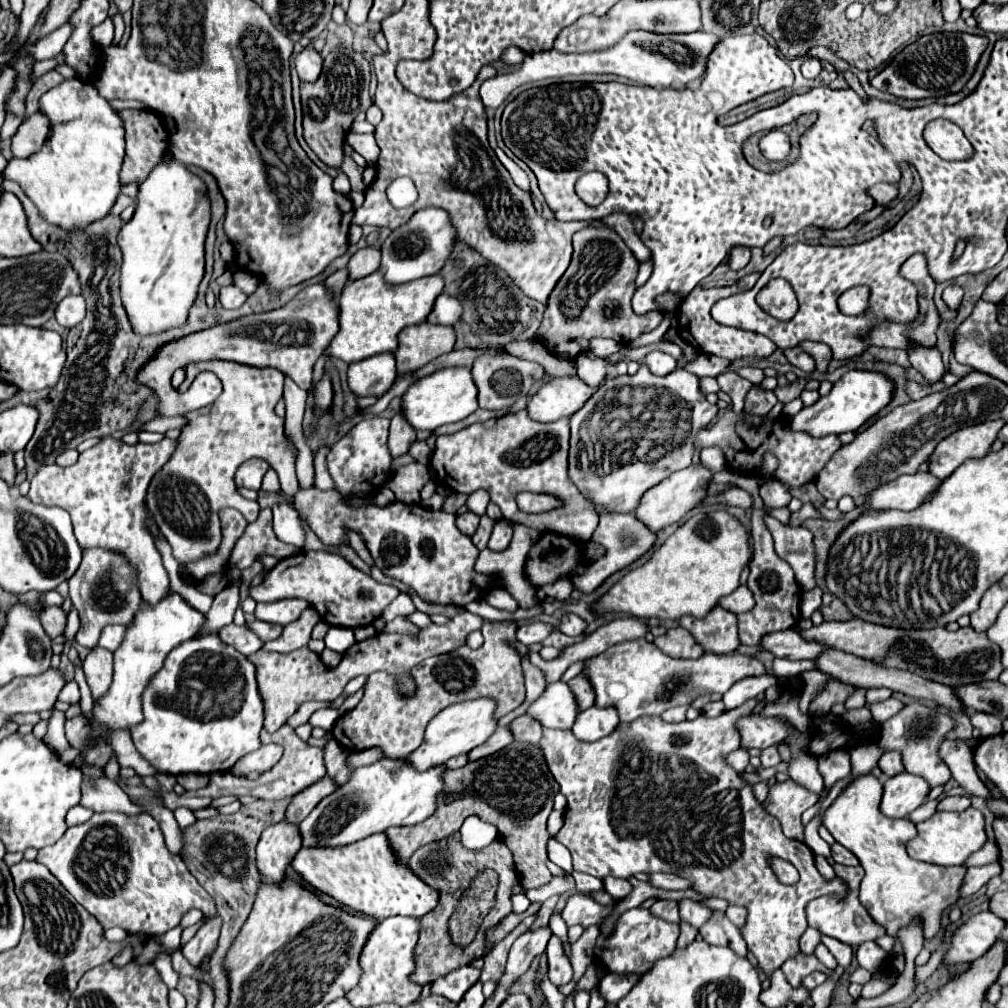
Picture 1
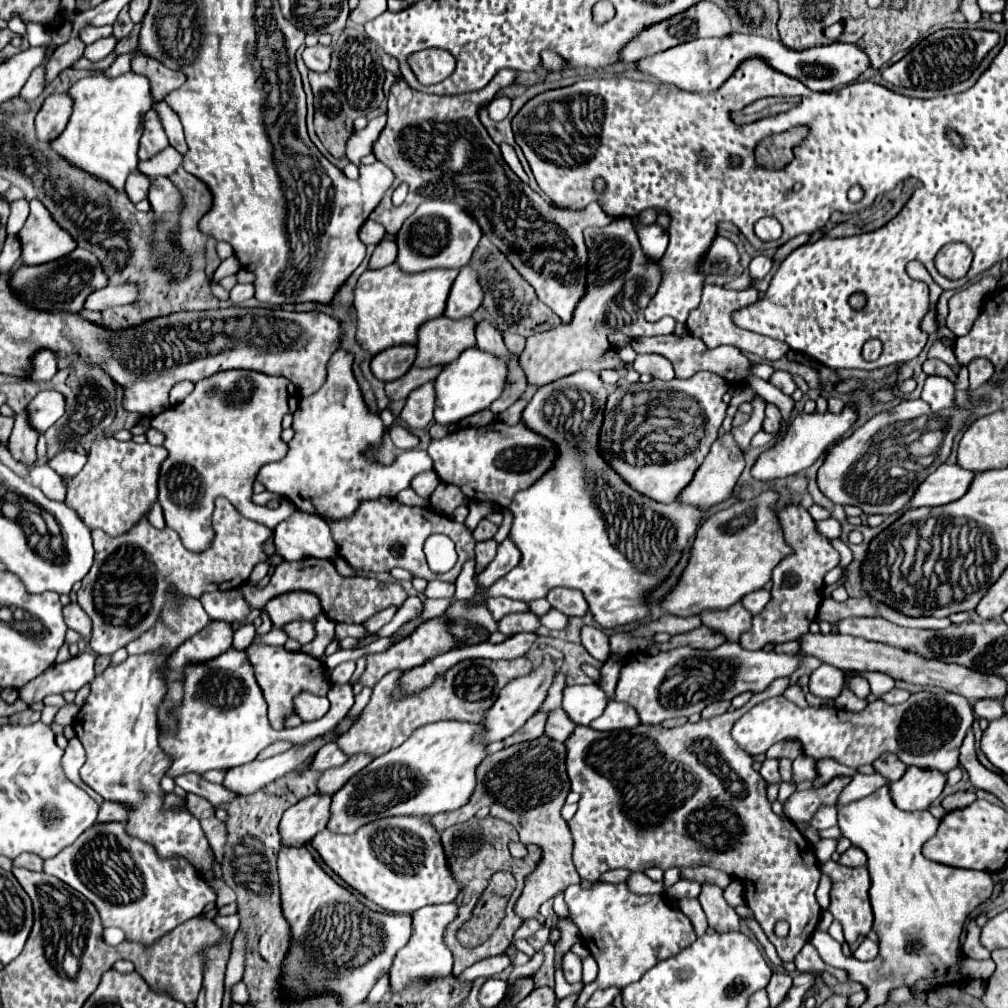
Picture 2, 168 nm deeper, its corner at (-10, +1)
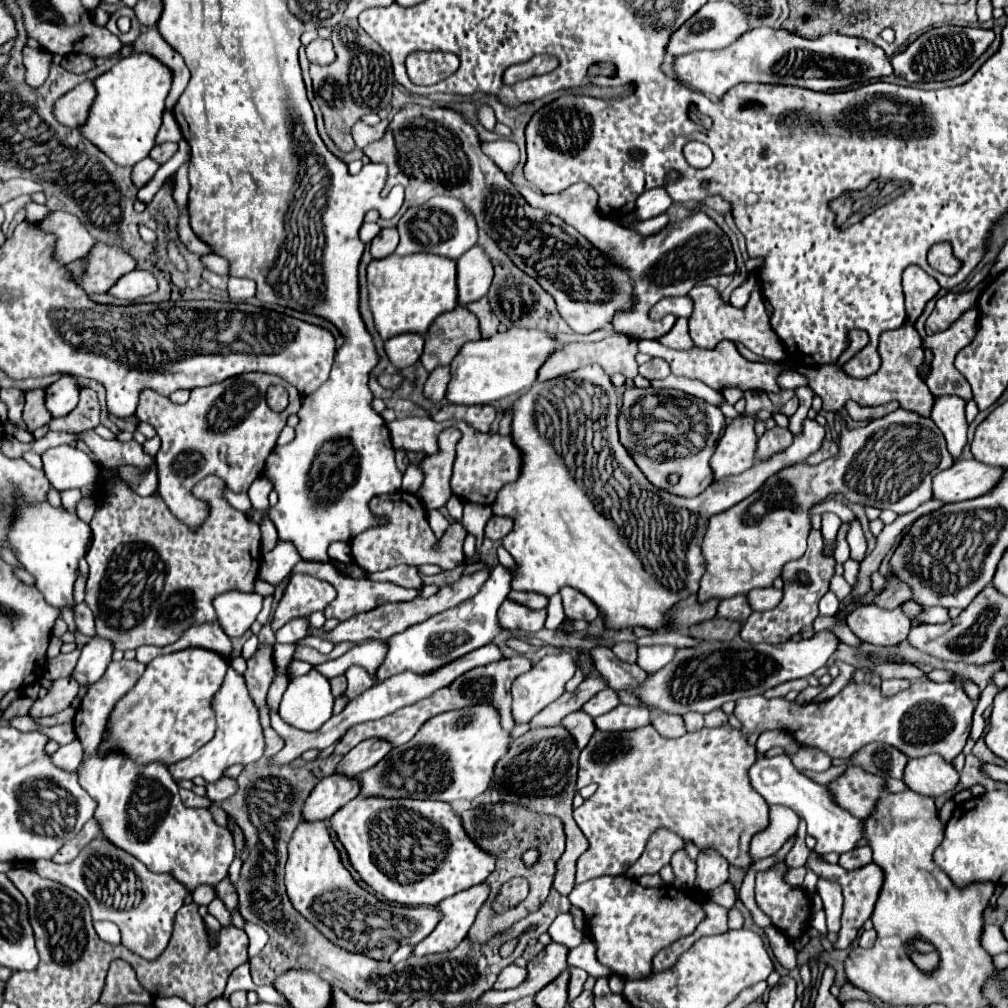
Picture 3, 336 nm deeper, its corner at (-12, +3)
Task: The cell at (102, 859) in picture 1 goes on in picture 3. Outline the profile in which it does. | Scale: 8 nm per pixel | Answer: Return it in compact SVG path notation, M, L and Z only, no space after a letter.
M103 836L91 840L69 864L39 860L33 866L39 876L79 892L87 900L93 920L115 922L121 930L121 944L147 960L155 960L165 950L175 914L189 896L187 888L175 882L173 876L151 874L137 858L115 848Z

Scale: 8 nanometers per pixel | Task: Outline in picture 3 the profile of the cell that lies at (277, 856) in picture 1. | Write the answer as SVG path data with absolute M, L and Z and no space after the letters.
M331 774L323 778L305 802L305 820L329 820L339 808L359 794L359 778L347 774Z

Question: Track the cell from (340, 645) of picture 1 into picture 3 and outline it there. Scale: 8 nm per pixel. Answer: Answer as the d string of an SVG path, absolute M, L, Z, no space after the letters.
M311 670L307 676L289 682L279 706L279 716L289 726L311 732L331 718L333 696L329 680Z

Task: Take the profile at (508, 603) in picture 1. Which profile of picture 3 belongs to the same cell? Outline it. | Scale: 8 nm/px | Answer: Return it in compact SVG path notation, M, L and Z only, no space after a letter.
M553 594L549 598L549 606L547 606L547 622L545 622L545 628L547 630L557 630L561 626L561 622L565 620L565 614L563 614L563 606L561 606L561 596L559 594Z

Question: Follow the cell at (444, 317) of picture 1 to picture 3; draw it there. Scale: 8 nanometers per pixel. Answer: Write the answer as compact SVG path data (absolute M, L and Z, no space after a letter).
M477 244L457 260L457 288L459 288L459 306L467 306L483 298L493 280L493 266L485 250Z

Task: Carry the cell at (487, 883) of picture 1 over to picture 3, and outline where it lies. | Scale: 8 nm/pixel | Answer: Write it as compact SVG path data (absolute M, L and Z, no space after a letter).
M513 878L513 880L509 880L509 882L501 888L499 896L495 898L493 910L495 910L495 912L505 912L505 910L513 908L515 904L519 904L519 902L527 896L527 892L529 892L529 886L527 886L525 878Z

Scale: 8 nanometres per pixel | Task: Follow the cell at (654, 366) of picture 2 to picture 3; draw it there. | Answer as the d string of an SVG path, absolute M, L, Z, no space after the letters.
M653 358L651 362L639 366L639 374L641 374L643 378L647 378L647 380L659 380L659 378L669 376L671 370L669 370L669 364L667 364L665 360L661 360L661 358Z

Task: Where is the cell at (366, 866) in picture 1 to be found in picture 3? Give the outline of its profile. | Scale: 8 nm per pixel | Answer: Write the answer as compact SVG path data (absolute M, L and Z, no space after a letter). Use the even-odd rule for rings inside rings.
M361 794L347 802L341 810L331 818L331 826L343 842L353 868L359 876L379 894L383 894L391 902L399 902L405 906L437 906L443 898L449 898L461 890L467 890L479 882L483 882L495 870L495 856L479 850L471 838L467 838L463 830L463 820L447 802L437 800L411 800L411 798L363 798ZM373 852L391 852L391 864L401 864L401 882L393 876L387 876L373 862Z

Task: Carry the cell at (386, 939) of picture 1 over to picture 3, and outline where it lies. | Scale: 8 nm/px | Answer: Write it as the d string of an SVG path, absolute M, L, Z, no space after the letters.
M481 882L477 886L471 886L469 890L463 890L447 900L443 900L437 908L443 912L443 922L437 924L437 928L415 946L415 956L435 954L435 952L447 952L459 946L459 942L467 936L469 928L475 922L475 916L483 902L489 896L491 886L487 882Z

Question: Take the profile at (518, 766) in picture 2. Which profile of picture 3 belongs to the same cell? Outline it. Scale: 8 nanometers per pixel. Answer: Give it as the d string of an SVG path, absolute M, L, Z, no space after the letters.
M563 726L537 728L513 740L509 752L499 760L495 768L497 788L505 802L525 804L531 810L537 810L543 814L555 814L563 820L565 834L567 834L567 848L557 864L557 874L553 880L553 888L559 890L559 894L569 894L573 890L575 862L589 846L585 834L579 830L579 826L573 820L573 796L575 796L577 770L579 770L579 748Z

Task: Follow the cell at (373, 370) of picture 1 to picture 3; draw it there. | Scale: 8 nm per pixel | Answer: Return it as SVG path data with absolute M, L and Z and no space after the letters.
M399 334L385 342L385 352L393 366L407 368L415 364L423 352L423 336L421 334Z

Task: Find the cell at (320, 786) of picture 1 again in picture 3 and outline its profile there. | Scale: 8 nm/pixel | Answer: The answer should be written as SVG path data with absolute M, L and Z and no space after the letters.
M367 738L359 742L347 756L343 756L341 764L337 766L337 772L343 774L361 774L363 770L375 766L381 762L393 746L383 738Z

